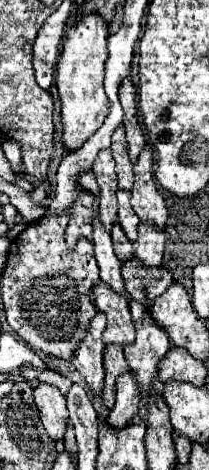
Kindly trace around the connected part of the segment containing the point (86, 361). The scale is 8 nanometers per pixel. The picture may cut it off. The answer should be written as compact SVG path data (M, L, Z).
M97 313L91 319L91 327L75 351L73 365L85 377L87 385L93 389L95 395L101 395L105 385L105 371L103 371L103 341L101 335L105 331L105 315Z

